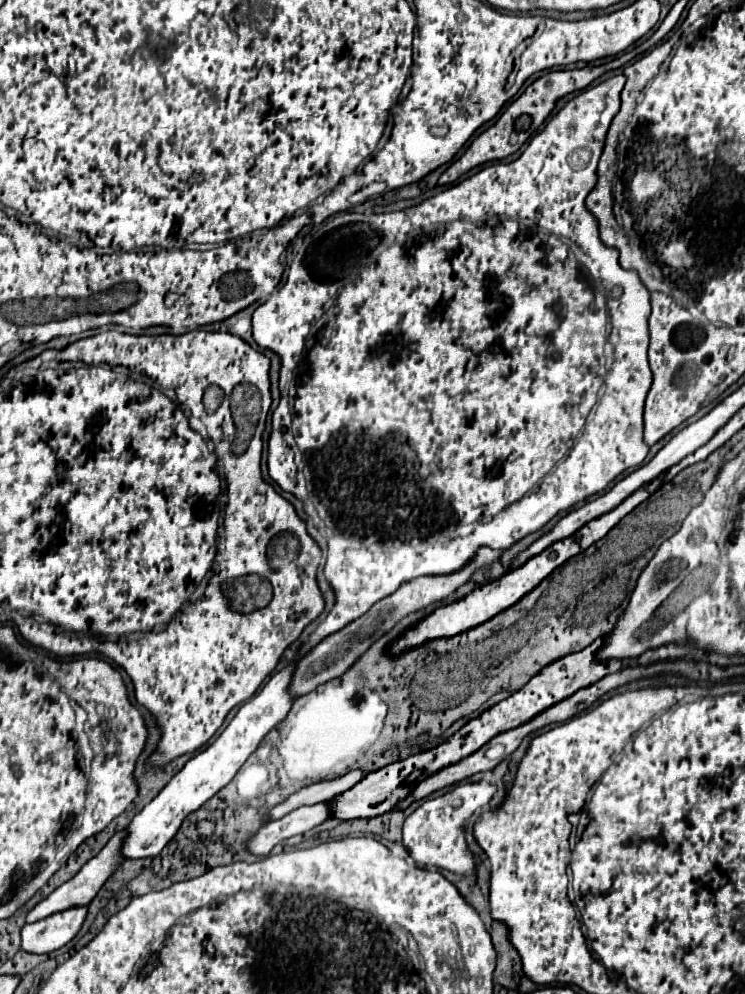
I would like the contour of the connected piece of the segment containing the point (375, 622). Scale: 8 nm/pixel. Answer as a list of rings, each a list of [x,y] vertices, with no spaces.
[[[481,546],[477,550],[477,554],[461,570],[457,570],[453,574],[445,574],[445,576],[421,576],[421,578],[403,582],[393,594],[389,594],[389,596],[381,598],[379,602],[375,602],[369,608],[369,612],[365,612],[363,616],[359,616],[353,622],[349,622],[343,630],[329,634],[313,650],[309,650],[297,662],[297,668],[293,672],[293,676],[291,676],[289,692],[293,694],[293,698],[299,698],[299,696],[309,694],[317,686],[321,686],[321,684],[325,684],[325,682],[329,682],[333,678],[339,678],[341,674],[345,674],[345,670],[349,670],[373,646],[373,642],[377,642],[383,634],[387,634],[399,620],[403,620],[411,612],[423,610],[429,604],[435,604],[435,602],[451,596],[459,586],[463,586],[463,584],[467,584],[471,580],[471,576],[477,572],[477,568],[491,566],[491,564],[499,562],[501,556],[503,556],[503,550],[493,550],[489,546]]]

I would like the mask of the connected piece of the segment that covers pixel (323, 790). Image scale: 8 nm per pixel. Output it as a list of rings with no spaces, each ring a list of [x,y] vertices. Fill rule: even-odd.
[[[353,770],[353,772],[345,774],[345,776],[305,786],[299,792],[295,792],[293,796],[289,796],[285,802],[281,802],[279,806],[275,806],[271,810],[271,820],[277,820],[277,818],[285,816],[287,812],[291,812],[291,810],[295,810],[299,806],[317,804],[317,802],[323,802],[323,800],[331,800],[331,798],[339,796],[341,792],[345,792],[345,788],[353,788],[353,784],[357,784],[357,780],[361,780],[361,776],[365,776],[365,772]]]

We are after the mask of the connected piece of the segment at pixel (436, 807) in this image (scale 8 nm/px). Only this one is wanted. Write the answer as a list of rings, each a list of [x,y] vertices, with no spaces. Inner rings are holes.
[[[481,780],[481,782],[461,784],[443,796],[437,796],[433,800],[425,800],[415,812],[411,812],[405,818],[405,824],[403,824],[403,846],[407,848],[409,856],[419,866],[431,864],[431,866],[445,868],[453,874],[467,878],[475,886],[475,882],[477,882],[477,856],[473,854],[473,850],[465,842],[465,822],[475,812],[483,812],[489,806],[489,802],[493,800],[495,792],[497,792],[495,784]]]

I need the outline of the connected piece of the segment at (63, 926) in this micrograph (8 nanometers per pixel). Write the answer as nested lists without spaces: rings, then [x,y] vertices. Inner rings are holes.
[[[77,906],[67,908],[63,912],[55,912],[33,924],[25,924],[21,930],[21,948],[33,954],[53,952],[75,938],[85,918],[87,906]]]

